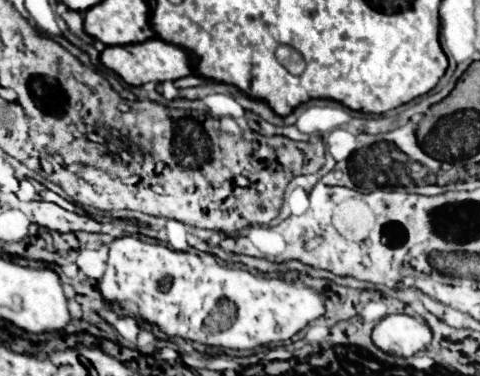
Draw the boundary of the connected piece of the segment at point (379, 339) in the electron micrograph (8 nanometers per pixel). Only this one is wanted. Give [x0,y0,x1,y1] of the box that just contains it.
[373,313,433,357]

